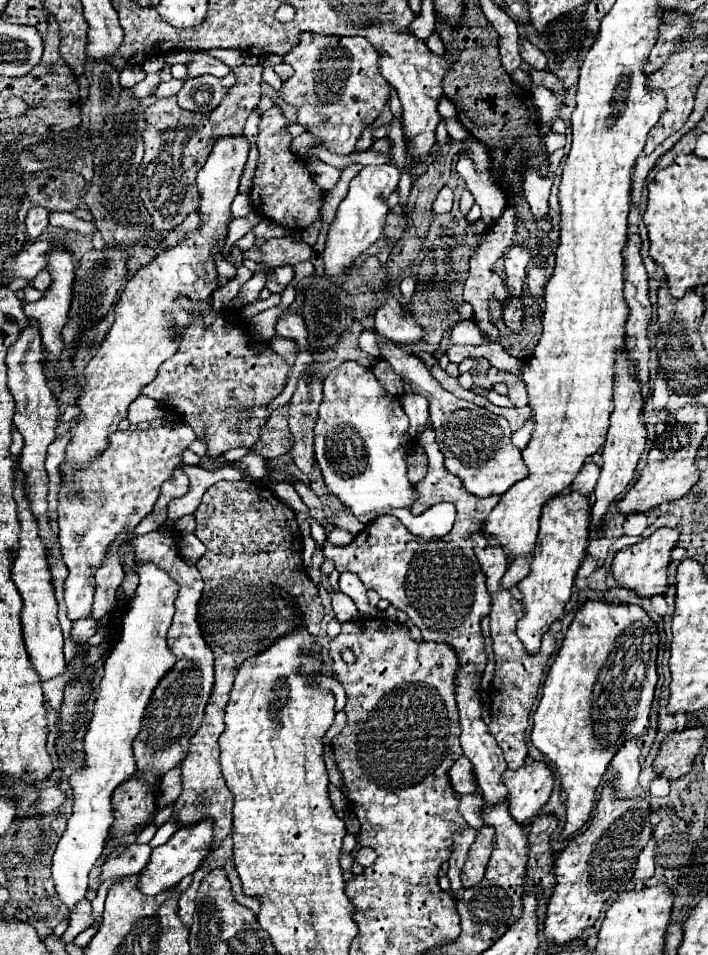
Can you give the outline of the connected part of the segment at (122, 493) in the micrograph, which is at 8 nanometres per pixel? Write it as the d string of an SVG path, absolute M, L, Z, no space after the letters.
M178 423L174 429L128 429L114 433L110 449L90 469L82 469L76 475L80 483L80 495L72 495L68 489L58 493L58 525L60 543L64 551L64 563L68 567L64 601L68 607L68 619L78 621L92 615L94 599L94 569L102 563L110 541L118 533L134 529L154 507L160 487L170 479L176 465L182 461L180 453L196 439L190 425Z

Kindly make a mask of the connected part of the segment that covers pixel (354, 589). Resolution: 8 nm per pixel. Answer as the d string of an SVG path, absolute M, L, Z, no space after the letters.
M342 573L340 575L340 591L346 593L356 603L360 615L366 615L366 617L376 617L378 615L378 607L368 605L366 589L364 589L360 577L356 577L354 573Z

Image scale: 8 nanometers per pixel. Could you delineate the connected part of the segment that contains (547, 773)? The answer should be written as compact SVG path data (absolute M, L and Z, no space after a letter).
M528 761L516 771L506 771L504 785L508 787L508 809L516 823L524 823L546 805L552 793L554 775L542 761Z

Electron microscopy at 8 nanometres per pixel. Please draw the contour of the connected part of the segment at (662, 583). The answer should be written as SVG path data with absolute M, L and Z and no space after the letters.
M656 529L650 537L642 539L640 543L628 545L620 549L612 561L612 575L620 587L632 589L638 597L652 597L652 595L664 595L668 591L666 581L666 567L670 563L670 553L676 547L678 531L676 529Z

